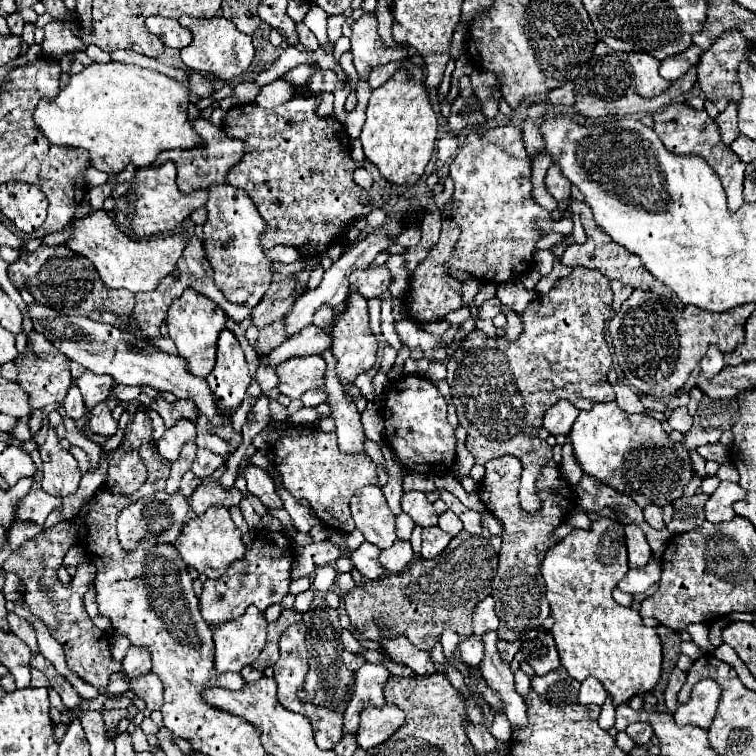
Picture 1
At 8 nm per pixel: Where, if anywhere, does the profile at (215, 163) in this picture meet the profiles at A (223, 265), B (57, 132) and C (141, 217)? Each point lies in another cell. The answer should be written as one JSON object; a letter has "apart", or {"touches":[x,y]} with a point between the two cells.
{"A":{"touches":[216,184]},"B":{"touches":[197,134]},"C":{"touches":[182,190]}}

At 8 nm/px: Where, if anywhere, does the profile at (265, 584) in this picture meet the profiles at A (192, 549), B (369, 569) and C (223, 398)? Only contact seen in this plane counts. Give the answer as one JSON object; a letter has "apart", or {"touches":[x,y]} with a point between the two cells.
{"A":{"touches":[229,565]},"B":"apart","C":"apart"}

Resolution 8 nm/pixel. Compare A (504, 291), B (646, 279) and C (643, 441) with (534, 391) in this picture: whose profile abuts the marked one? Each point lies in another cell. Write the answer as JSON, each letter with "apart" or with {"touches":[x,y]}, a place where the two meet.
{"A":{"touches":[528,304]},"B":{"touches":[594,269]},"C":{"touches":[595,403]}}

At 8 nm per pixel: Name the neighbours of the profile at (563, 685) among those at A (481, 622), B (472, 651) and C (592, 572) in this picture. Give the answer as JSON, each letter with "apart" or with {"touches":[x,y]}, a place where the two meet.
{"A":"apart","B":"apart","C":{"touches":[569,674]}}

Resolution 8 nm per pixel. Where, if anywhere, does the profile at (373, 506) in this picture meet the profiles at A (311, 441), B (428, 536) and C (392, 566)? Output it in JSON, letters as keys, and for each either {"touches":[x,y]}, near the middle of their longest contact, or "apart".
{"A":{"touches":[351,497]},"B":"apart","C":{"touches":[389,546]}}

